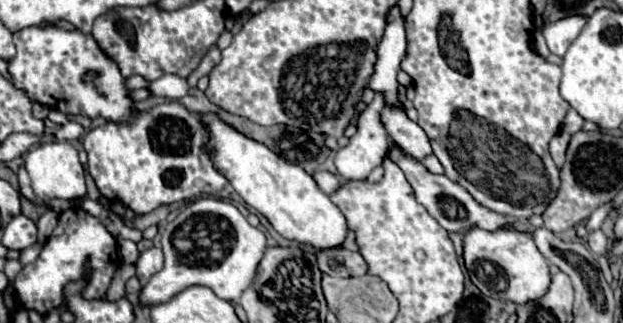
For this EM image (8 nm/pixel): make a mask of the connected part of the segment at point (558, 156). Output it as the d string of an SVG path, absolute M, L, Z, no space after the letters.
M559 132L559 134L551 140L551 144L549 144L553 162L555 162L559 168L565 164L565 150L567 150L567 146L569 146L569 138L571 138L571 134Z

